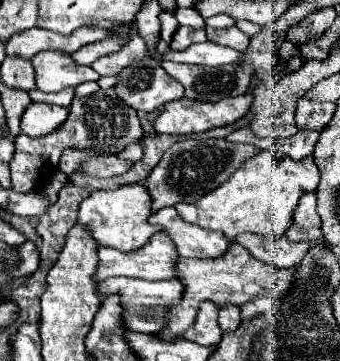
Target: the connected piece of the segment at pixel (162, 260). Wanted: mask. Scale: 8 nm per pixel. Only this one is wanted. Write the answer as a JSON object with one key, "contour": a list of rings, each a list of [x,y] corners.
{"contour":[[[163,232],[153,234],[153,238],[149,238],[149,242],[141,250],[119,252],[115,248],[101,246],[97,250],[97,256],[99,256],[99,264],[97,264],[97,272],[95,272],[97,282],[111,278],[111,276],[127,276],[127,278],[141,278],[141,280],[171,280],[175,276],[173,262],[177,260],[177,250],[175,250],[173,242],[169,240],[169,236]]]}

